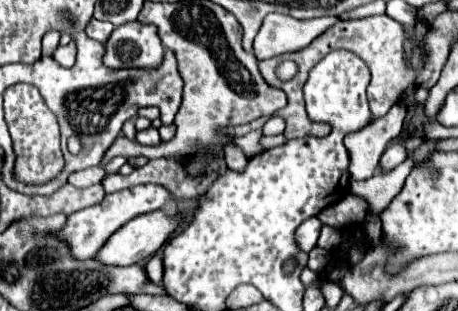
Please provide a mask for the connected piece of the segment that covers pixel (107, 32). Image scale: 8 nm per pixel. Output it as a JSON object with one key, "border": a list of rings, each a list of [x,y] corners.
{"border":[[[92,19],[86,27],[86,35],[100,41],[100,43],[106,43],[106,39],[112,35],[114,31],[114,25],[112,23],[106,23],[106,21],[98,21],[98,19]]]}

